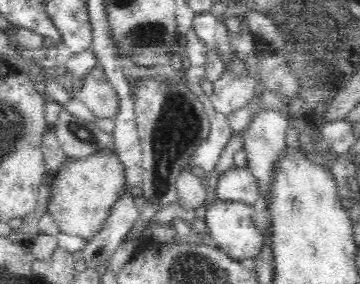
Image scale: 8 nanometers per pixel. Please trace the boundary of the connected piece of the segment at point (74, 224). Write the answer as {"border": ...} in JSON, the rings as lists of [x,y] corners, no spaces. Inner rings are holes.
{"border":[[[96,152],[84,160],[67,157],[56,171],[49,189],[47,213],[62,234],[81,237],[87,242],[101,232],[102,226],[125,191],[124,167],[116,152]]]}

